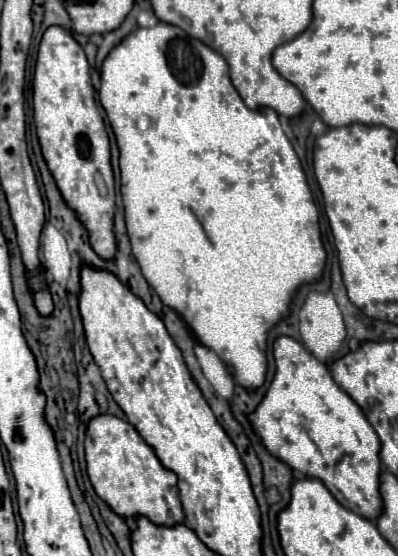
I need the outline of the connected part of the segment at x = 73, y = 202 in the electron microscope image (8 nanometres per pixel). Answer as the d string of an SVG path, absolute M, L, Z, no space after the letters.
M47 28L39 44L33 78L33 118L43 158L65 204L85 226L95 254L103 260L113 260L117 254L113 230L117 206L109 136L95 102L85 52L63 28Z

